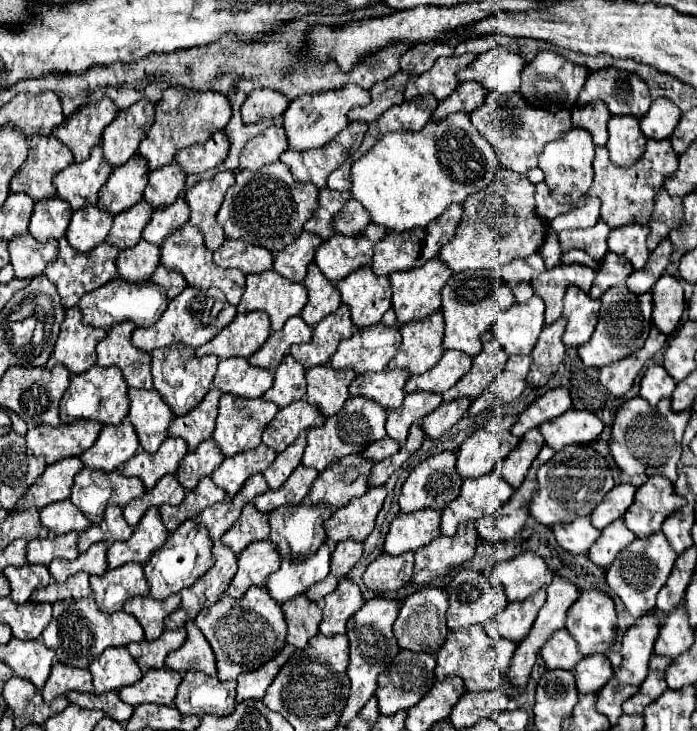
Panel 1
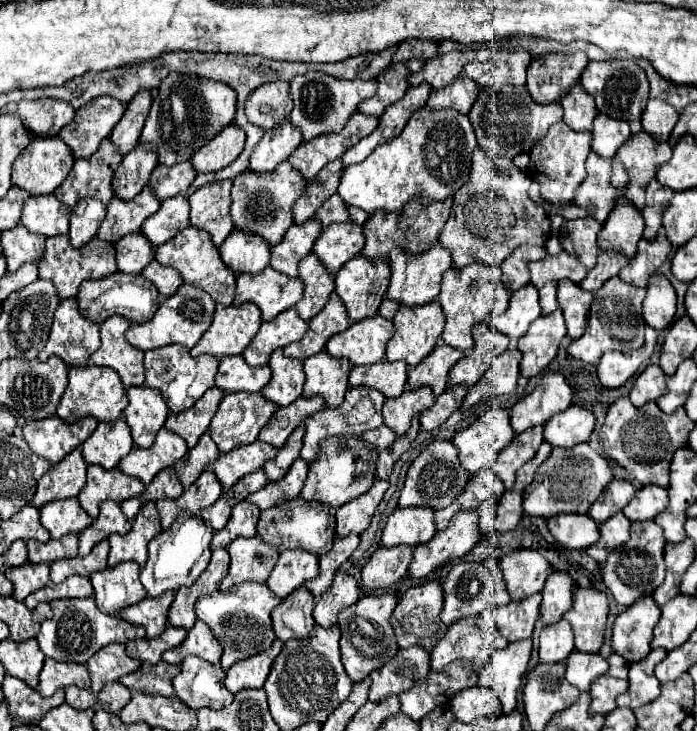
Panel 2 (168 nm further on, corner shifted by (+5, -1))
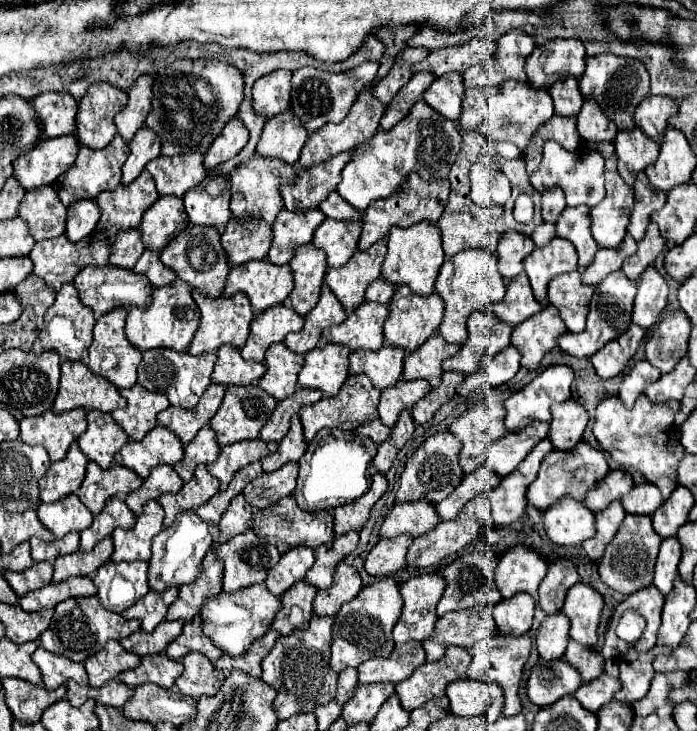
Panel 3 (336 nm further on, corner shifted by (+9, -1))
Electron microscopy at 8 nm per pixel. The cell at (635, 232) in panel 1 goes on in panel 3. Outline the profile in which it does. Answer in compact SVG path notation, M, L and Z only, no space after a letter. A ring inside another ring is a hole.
M589 145L605 157L605 201L591 209L593 217L593 239L599 247L617 249L629 225L629 215L633 209L633 187L629 187L617 173L617 161L613 153L613 145Z

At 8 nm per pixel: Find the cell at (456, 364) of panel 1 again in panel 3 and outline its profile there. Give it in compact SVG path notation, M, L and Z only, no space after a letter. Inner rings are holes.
M439 333L429 337L425 345L405 357L403 379L427 379L431 387L437 387L441 381L441 363L447 357L453 357L459 351L459 345L449 345Z

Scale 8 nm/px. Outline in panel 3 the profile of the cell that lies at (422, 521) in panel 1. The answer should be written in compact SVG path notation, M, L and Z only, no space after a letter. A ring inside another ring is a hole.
M415 501L415 503L395 503L395 507L385 517L379 535L383 539L393 539L397 535L411 535L419 537L435 529L439 517L435 513L433 503L429 501Z

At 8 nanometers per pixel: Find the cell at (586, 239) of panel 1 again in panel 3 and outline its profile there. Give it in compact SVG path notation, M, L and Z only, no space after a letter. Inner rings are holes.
M585 205L567 207L561 213L555 229L557 229L557 237L567 239L575 245L577 255L579 255L579 267L587 267L599 249L597 243L593 241L593 235L591 235L589 209L585 209Z

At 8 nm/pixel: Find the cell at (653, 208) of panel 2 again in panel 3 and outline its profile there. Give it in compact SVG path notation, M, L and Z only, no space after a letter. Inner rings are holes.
M635 205L635 209L631 211L631 223L629 223L629 235L633 239L643 239L645 237L645 231L647 231L647 225L651 223L651 217L649 217L649 209L643 207L643 205Z

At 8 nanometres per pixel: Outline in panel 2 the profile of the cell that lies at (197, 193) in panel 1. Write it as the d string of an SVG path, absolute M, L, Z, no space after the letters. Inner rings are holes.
M217 181L211 185L203 185L193 195L189 195L191 225L211 233L211 239L217 247L233 231L233 219L229 215L229 191L231 181Z

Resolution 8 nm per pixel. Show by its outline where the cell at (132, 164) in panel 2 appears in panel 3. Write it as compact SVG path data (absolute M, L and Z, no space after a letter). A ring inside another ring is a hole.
M143 127L129 143L129 149L131 153L123 165L123 185L133 183L135 177L141 175L145 165L161 155L161 141L149 127Z

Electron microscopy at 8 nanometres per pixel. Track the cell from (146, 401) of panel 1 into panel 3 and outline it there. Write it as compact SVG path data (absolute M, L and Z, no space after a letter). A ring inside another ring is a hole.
M141 385L123 389L121 395L129 405L125 409L113 411L111 415L129 435L129 439L141 441L157 425L157 413L167 409L169 401L163 393L151 393Z

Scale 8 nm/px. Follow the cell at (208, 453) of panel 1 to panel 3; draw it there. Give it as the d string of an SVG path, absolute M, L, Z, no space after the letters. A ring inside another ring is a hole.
M205 425L195 435L195 439L189 445L185 445L185 455L179 463L173 465L173 469L187 483L193 477L193 471L195 471L197 465L213 463L217 457L219 457L219 445L217 445L215 433L209 425Z

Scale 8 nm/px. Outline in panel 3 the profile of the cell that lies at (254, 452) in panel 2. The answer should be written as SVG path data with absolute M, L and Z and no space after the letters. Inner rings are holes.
M253 439L253 441L243 441L243 443L233 443L233 445L225 445L219 453L219 459L215 463L209 463L207 469L213 477L219 479L221 483L221 491L227 489L229 481L233 479L233 475L245 467L251 465L253 461L259 461L261 457L273 453L277 449L277 443L265 443L261 439Z

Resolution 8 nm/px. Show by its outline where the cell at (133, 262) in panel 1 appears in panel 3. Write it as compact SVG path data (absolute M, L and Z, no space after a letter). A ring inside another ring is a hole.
M139 229L125 231L121 237L117 237L115 245L111 247L109 263L115 265L115 267L133 269L133 265L137 263L137 259L141 257L143 251L145 251L145 245L143 245L143 241L141 241Z

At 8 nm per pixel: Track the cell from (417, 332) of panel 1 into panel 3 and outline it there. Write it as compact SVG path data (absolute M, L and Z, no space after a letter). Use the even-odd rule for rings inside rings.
M400 285L389 303L389 319L385 323L385 343L391 347L401 347L407 353L411 353L419 349L431 335L437 333L441 319L443 319L443 301L439 299L437 293L431 293L429 297L417 297L409 287Z

